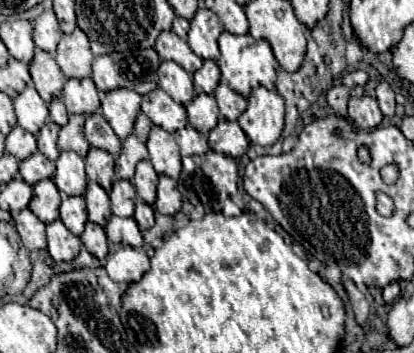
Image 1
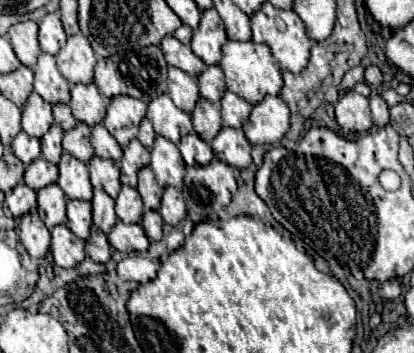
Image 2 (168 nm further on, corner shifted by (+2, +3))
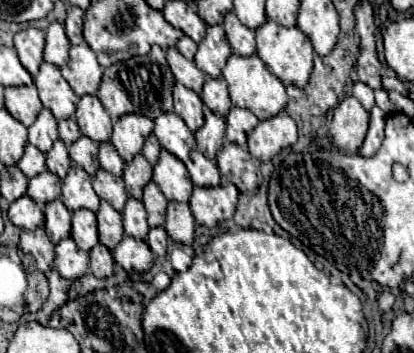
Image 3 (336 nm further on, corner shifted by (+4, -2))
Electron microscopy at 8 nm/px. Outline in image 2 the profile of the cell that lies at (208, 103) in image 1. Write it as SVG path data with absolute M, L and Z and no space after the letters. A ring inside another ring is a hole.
M200 98L190 116L192 116L192 124L194 124L196 134L202 136L202 140L206 140L206 142L210 142L218 134L218 130L222 128L220 102Z

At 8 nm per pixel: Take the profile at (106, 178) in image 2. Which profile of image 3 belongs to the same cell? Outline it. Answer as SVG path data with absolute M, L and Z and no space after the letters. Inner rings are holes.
M100 169L94 175L94 191L100 199L108 201L116 211L124 211L124 205L128 201L128 193L124 189L124 181L122 177L114 177L108 171Z

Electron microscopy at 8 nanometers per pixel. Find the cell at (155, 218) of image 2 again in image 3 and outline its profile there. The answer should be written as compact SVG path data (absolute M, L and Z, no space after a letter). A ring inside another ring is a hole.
M154 227L154 229L150 229L146 243L158 257L164 257L166 249L168 249L168 233L162 227Z

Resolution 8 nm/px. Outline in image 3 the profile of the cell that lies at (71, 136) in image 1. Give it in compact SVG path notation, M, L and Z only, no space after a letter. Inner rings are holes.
M80 137L70 149L70 159L80 165L88 175L94 175L98 169L100 169L100 163L98 163L98 143L94 143L92 139L88 137Z

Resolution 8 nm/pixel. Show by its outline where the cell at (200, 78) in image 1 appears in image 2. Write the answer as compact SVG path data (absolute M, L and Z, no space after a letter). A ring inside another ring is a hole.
M206 66L204 72L198 76L198 86L202 98L218 102L222 98L222 92L226 90L224 72L220 70L220 66Z

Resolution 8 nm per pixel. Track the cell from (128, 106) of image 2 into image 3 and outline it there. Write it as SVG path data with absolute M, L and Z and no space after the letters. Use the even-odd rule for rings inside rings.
M130 113L120 117L114 123L114 135L112 135L112 145L116 147L116 151L120 153L120 157L130 163L134 159L134 155L138 155L144 147L146 137L152 133L154 129L154 121L138 115L138 113Z

